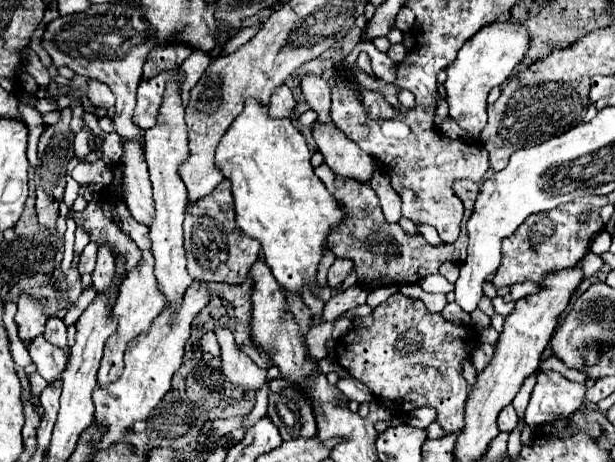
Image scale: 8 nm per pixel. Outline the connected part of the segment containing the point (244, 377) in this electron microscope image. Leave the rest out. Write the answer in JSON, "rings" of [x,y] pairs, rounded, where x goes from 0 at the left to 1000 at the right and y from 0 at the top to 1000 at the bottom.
{"rings":[[[350,712],[356,747],[359,747],[359,781],[363,781],[363,807],[366,816],[392,838],[392,842],[411,842],[421,846],[434,829],[434,799],[424,799],[415,790],[392,751],[379,738],[379,721],[372,712]]]}

